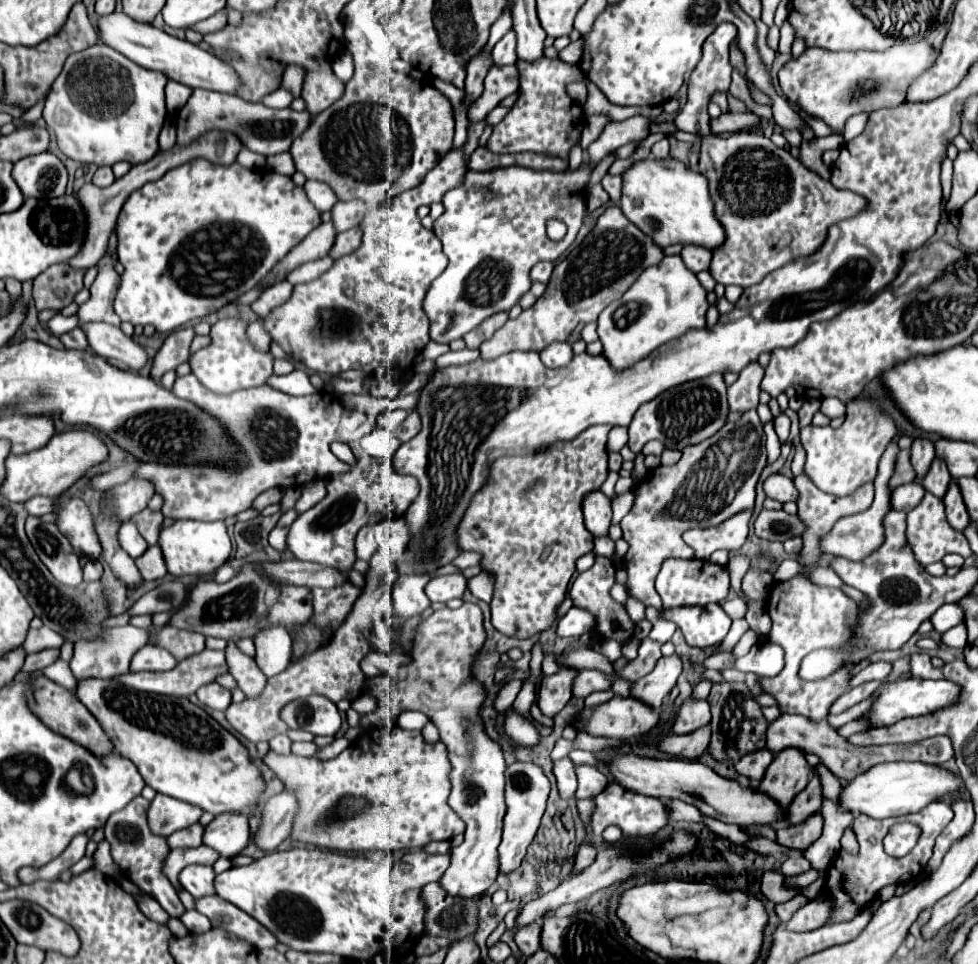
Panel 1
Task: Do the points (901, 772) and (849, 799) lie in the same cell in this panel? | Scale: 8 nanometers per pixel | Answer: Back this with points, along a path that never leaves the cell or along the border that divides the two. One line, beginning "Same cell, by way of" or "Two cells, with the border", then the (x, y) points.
Same cell, by way of (861, 793)

